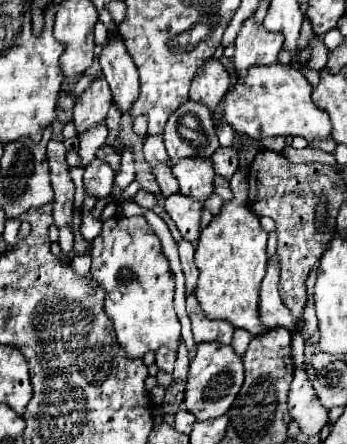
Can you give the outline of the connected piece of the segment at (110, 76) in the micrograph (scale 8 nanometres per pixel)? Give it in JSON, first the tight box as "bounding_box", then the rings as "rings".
{"bounding_box":[100,36,140,114],"rings":[[[120,36],[108,40],[108,46],[102,50],[100,56],[100,66],[104,78],[110,84],[116,108],[122,114],[126,114],[140,94],[140,82],[138,82],[136,66],[132,58],[128,58]]]}

